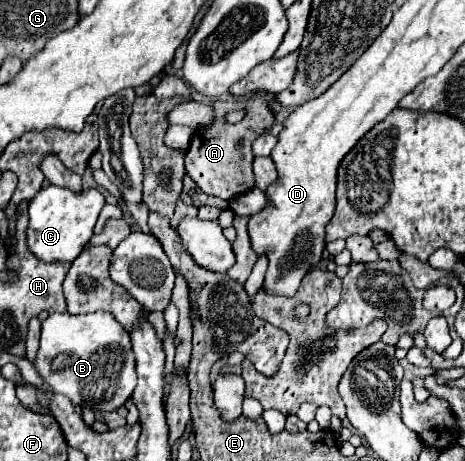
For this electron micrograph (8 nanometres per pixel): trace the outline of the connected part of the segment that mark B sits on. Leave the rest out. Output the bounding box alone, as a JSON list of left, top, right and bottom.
[34,311,136,413]

